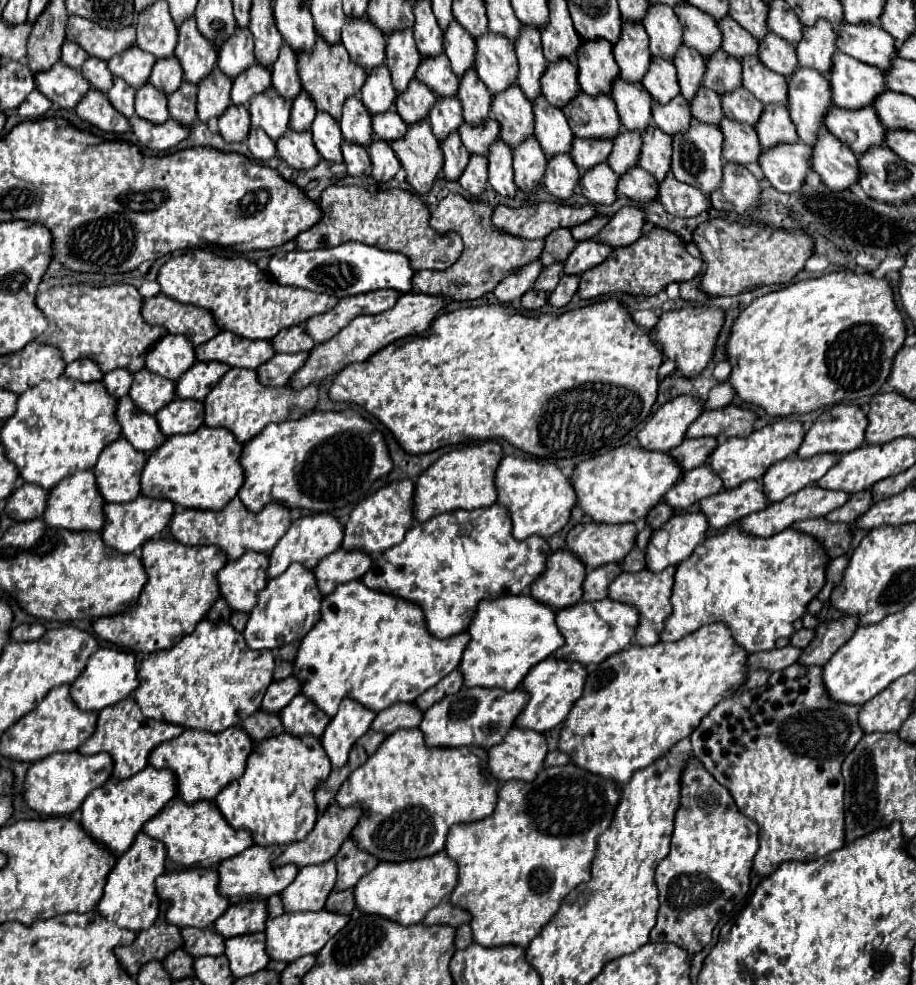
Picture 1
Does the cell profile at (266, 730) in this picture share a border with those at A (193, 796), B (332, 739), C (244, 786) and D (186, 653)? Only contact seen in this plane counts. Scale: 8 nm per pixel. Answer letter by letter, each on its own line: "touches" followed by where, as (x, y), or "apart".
A: touches (246, 734)
B: apart
C: touches (269, 738)
D: touches (249, 715)

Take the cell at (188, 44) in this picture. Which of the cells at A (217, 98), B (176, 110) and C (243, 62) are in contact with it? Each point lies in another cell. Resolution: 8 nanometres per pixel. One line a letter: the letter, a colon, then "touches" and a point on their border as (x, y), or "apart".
A: touches (207, 75)
B: touches (189, 82)
C: touches (217, 59)

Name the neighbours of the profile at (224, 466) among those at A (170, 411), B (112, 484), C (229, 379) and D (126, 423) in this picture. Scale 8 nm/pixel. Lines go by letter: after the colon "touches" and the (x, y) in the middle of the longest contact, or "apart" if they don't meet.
A: touches (185, 433)
B: touches (140, 474)
C: touches (225, 429)
D: touches (157, 446)

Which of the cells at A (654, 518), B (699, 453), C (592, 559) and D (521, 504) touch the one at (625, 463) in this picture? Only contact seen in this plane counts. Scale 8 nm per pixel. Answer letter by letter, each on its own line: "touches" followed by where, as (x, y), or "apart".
A: touches (650, 509)
B: touches (675, 461)
C: touches (611, 523)
D: touches (573, 491)

